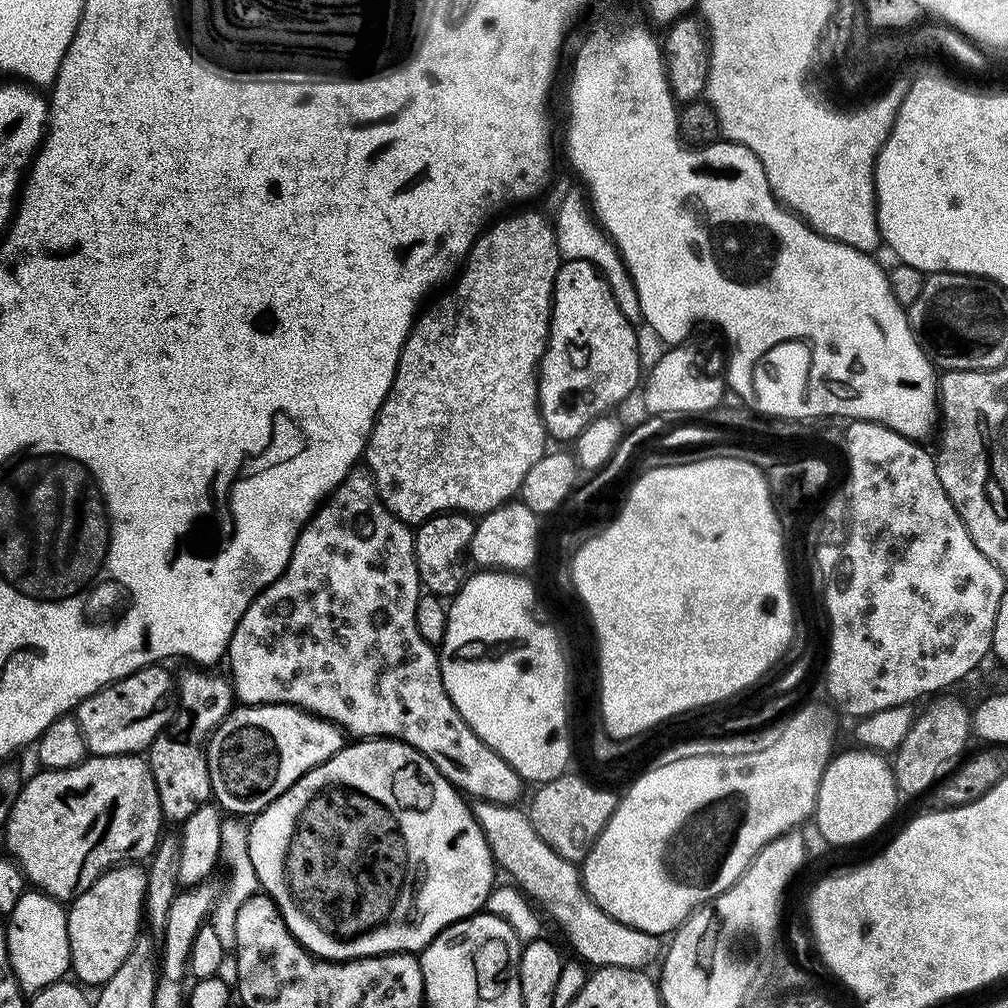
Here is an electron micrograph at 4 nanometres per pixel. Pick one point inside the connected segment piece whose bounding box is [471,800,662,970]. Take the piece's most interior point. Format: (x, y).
(544, 876)

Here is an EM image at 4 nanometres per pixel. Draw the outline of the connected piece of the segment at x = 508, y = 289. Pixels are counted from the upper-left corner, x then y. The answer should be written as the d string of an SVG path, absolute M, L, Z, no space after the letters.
M516 212L505 220L497 219L496 225L485 227L479 238L472 243L468 258L462 265L462 271L455 277L456 285L441 298L440 304L433 308L425 307L417 315L412 331L404 339L404 345L398 358L394 382L388 391L388 397L382 402L376 415L376 425L368 435L364 446L363 463L372 473L380 503L409 526L426 523L432 516L443 512L463 512L479 518L486 512L492 512L503 504L509 503L519 493L530 466L542 458L550 444L550 437L540 416L540 394L538 391L538 369L548 346L548 325L552 322L552 291L556 275L562 263L562 257L556 241L556 230L551 219L540 212Z

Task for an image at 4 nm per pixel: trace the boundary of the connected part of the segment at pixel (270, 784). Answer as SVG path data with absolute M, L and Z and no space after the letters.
M245 704L233 707L228 717L213 730L206 745L215 803L225 813L251 818L270 806L270 802L274 802L274 798L281 796L287 788L294 786L302 774L334 758L334 754L338 754L345 746L346 736L338 725L295 708L292 704Z

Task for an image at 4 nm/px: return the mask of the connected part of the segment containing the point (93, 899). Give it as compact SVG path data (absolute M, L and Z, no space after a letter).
M121 862L103 872L98 879L75 900L68 913L71 971L81 985L104 985L113 978L130 954L142 932L145 919L144 896L147 894L147 875L143 867L132 862Z

